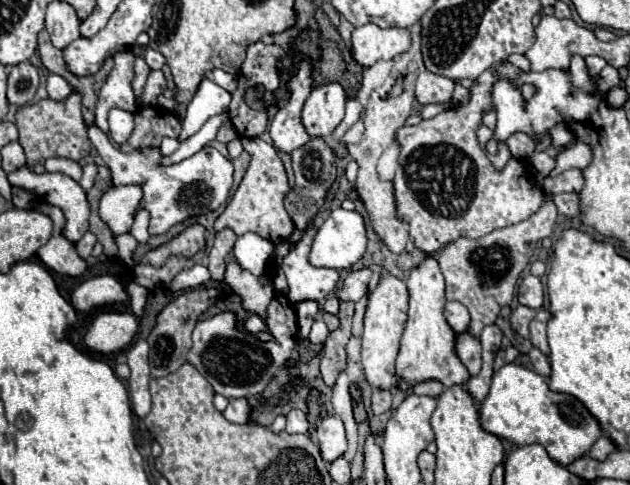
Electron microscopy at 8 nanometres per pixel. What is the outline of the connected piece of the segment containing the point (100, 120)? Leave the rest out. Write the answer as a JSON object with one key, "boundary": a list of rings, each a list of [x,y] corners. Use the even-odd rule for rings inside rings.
{"boundary":[[[121,51],[115,57],[115,67],[111,71],[111,75],[107,77],[101,93],[99,93],[99,101],[97,101],[97,111],[95,111],[95,125],[99,129],[103,129],[105,133],[109,131],[107,125],[107,115],[113,107],[125,109],[125,111],[135,111],[135,95],[131,89],[131,81],[133,81],[133,63],[135,63],[135,55],[131,51]]]}

